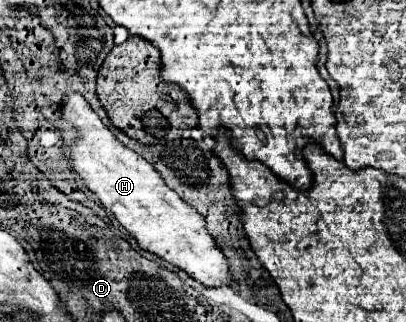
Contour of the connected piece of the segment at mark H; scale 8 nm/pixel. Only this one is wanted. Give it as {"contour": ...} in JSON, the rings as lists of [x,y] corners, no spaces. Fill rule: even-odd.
{"contour":[[[71,92],[65,96],[61,102],[61,118],[69,120],[79,132],[79,140],[71,146],[75,172],[83,178],[87,188],[97,194],[101,204],[113,212],[117,222],[137,240],[141,250],[185,270],[193,280],[207,288],[231,284],[229,264],[213,236],[207,232],[203,216],[183,202],[143,156],[123,146],[81,94]]]}

